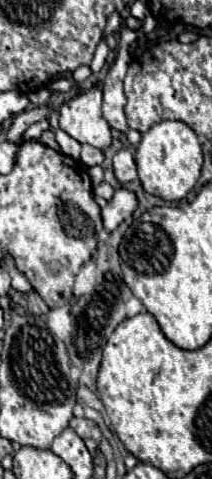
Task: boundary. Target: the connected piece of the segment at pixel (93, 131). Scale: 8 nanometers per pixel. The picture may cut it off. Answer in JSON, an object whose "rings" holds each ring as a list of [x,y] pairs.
{"rings":[[[97,86],[61,104],[59,126],[81,144],[91,144],[99,150],[111,146],[111,128],[101,114],[101,90]]]}

